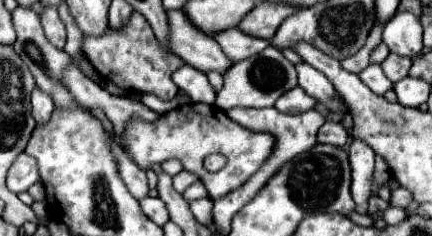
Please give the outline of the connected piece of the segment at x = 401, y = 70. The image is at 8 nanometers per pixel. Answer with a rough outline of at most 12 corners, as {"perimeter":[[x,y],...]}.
{"perimeter":[[389,53],[381,63],[393,83],[407,77],[411,59]]}

